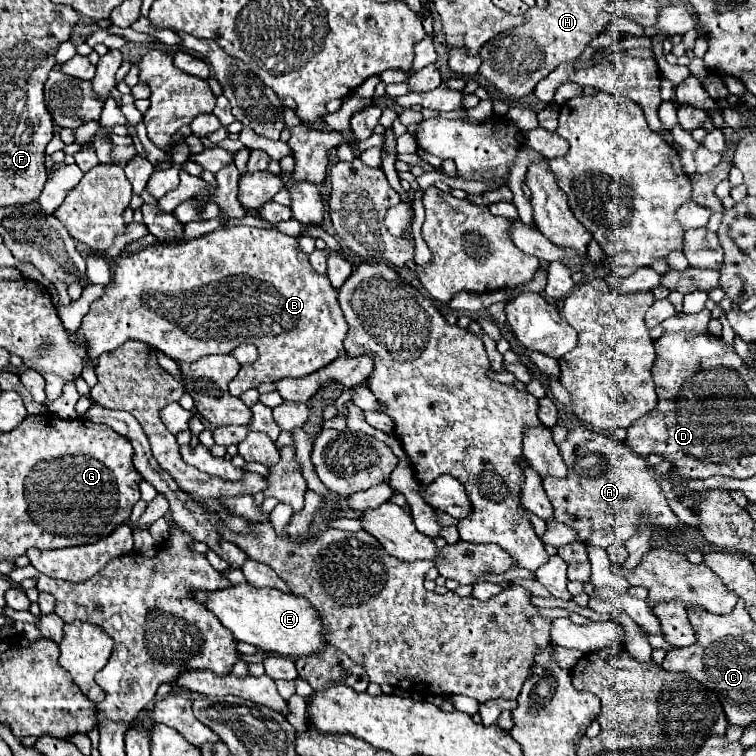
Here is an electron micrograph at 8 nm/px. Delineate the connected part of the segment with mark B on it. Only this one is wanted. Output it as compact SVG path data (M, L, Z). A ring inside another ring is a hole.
M234 226L234 228L222 228L222 230L214 230L210 234L204 234L200 238L188 240L188 242L178 242L178 244L154 244L154 246L146 246L134 254L130 254L128 258L122 258L116 262L116 276L112 280L112 284L108 286L108 290L104 292L102 298L98 298L96 302L92 302L90 312L84 316L78 334L78 340L82 342L82 346L86 348L90 358L98 358L98 354L110 352L118 346L122 346L126 340L140 340L150 344L152 348L164 352L166 356L174 358L174 360L184 360L184 362L194 362L200 356L206 354L230 354L238 344L254 344L260 352L258 362L252 362L248 366L242 366L239 371L239 378L234 378L228 386L228 390L232 396L240 396L244 390L248 388L256 388L260 382L276 382L278 378L300 378L306 374L312 374L320 368L324 368L326 364L330 364L334 358L338 358L338 354L342 352L342 340L346 336L348 324L342 316L342 310L338 306L336 300L336 290L332 288L330 280L326 276L320 276L312 270L308 256L298 248L298 240L294 236L286 236L278 230L266 230L266 228L254 228L254 226Z

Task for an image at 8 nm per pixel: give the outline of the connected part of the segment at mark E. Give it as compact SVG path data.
M248 582L214 592L196 592L194 598L204 602L218 620L234 634L236 640L254 644L264 652L276 652L292 658L300 656L322 656L328 646L326 622L320 618L318 610L304 598L292 592L280 592L274 588L254 588Z

